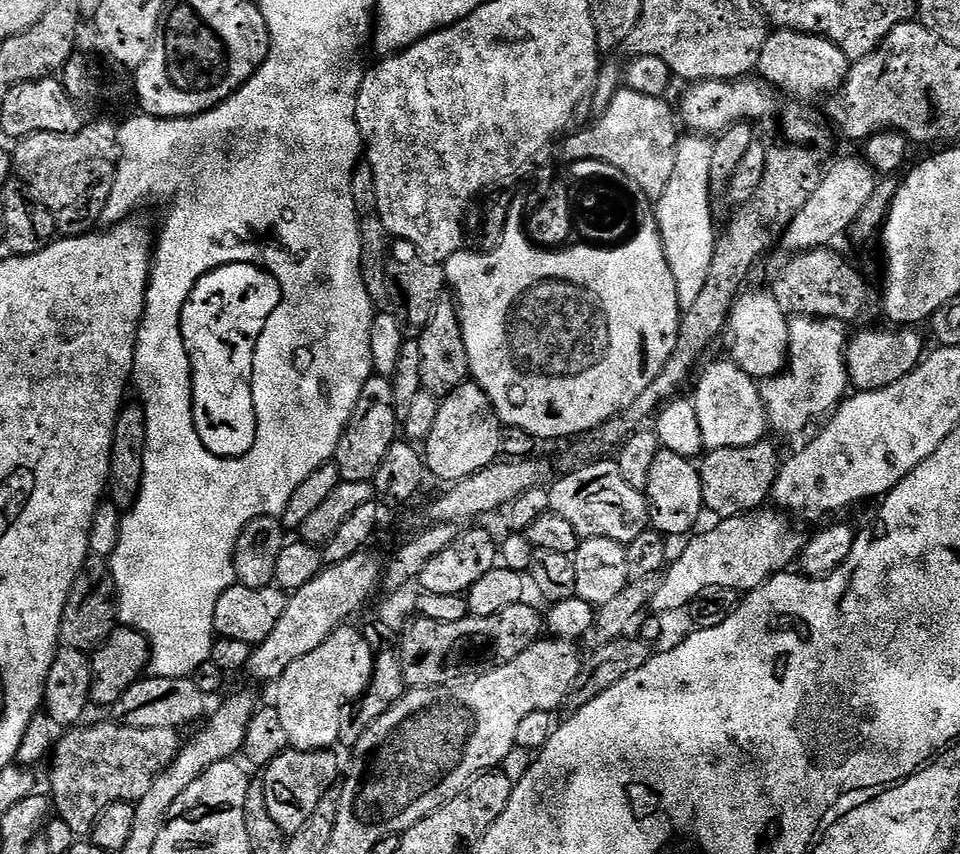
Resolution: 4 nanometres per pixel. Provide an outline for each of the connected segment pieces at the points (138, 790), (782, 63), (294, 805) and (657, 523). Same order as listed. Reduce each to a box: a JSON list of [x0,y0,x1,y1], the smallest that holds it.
[[50,723,182,838],[759,28,850,100],[263,747,342,834],[644,448,706,538]]

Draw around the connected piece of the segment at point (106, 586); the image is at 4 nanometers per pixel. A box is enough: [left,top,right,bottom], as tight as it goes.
[60,555,118,654]

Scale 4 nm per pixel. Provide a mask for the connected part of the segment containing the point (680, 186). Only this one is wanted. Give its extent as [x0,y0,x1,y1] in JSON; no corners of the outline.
[655,134,718,309]

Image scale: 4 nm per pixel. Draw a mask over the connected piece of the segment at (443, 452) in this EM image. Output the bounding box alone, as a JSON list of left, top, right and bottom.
[424,380,503,484]

